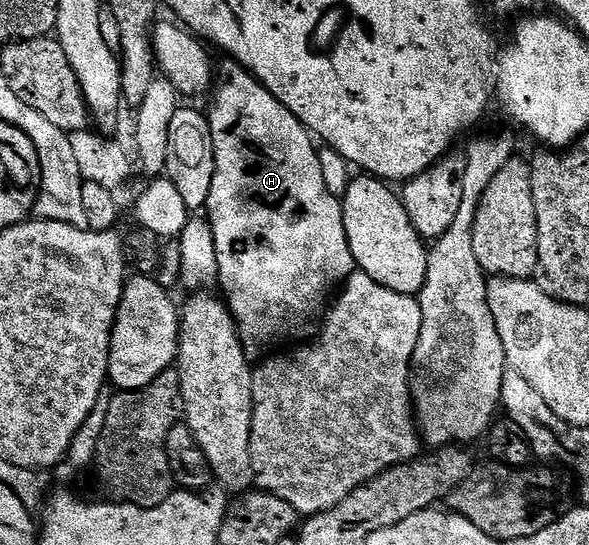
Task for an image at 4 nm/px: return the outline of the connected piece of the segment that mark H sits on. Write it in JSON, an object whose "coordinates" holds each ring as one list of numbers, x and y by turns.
{"coordinates":[[224,60,221,66,219,63,218,81,211,91,211,98,212,107,206,110,206,117,212,133,214,184,210,184,206,217,213,228,214,248,217,249,218,272,220,274,218,286,219,289,224,289,222,298,227,305,228,311,232,313,233,321,236,322,236,332,240,336,240,341,244,343,244,353,249,356,255,356,255,354,260,353,260,355,263,355,273,349,273,347,271,348,272,342,280,342,283,338,288,337,306,337,304,339,307,339,313,333,312,321,316,317,319,319,325,313,334,291,343,287,348,277,357,269,357,264,350,252,350,244,346,240,344,207,341,199,330,196,330,192,326,188,326,180,322,180,322,164,320,163,317,143,314,141,310,131,296,119,294,112,290,112,290,108,283,106,249,70,231,60]]}

